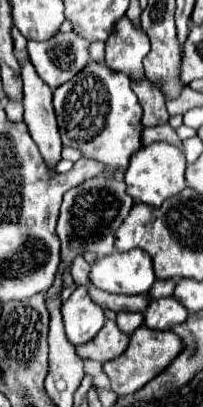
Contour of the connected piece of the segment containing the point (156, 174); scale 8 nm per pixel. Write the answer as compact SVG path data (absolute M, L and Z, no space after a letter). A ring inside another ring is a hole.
M155 142L151 146L143 146L137 154L133 154L129 168L125 172L125 184L127 194L133 198L133 202L143 202L147 206L159 208L167 198L179 194L185 188L185 154L167 142Z

